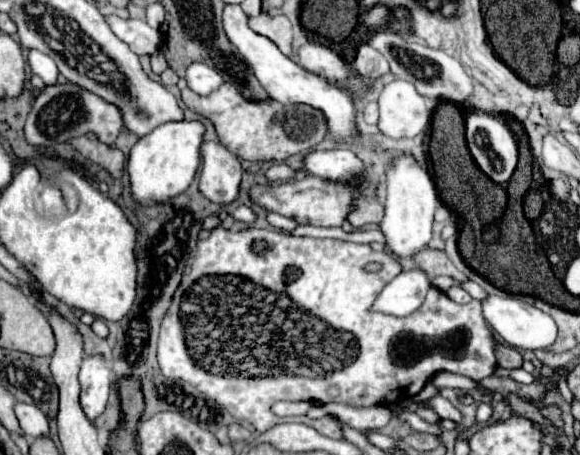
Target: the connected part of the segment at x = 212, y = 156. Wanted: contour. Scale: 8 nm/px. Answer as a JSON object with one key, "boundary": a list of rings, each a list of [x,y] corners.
{"boundary":[[[202,143],[200,193],[218,205],[230,205],[240,195],[242,165],[224,145]]]}

